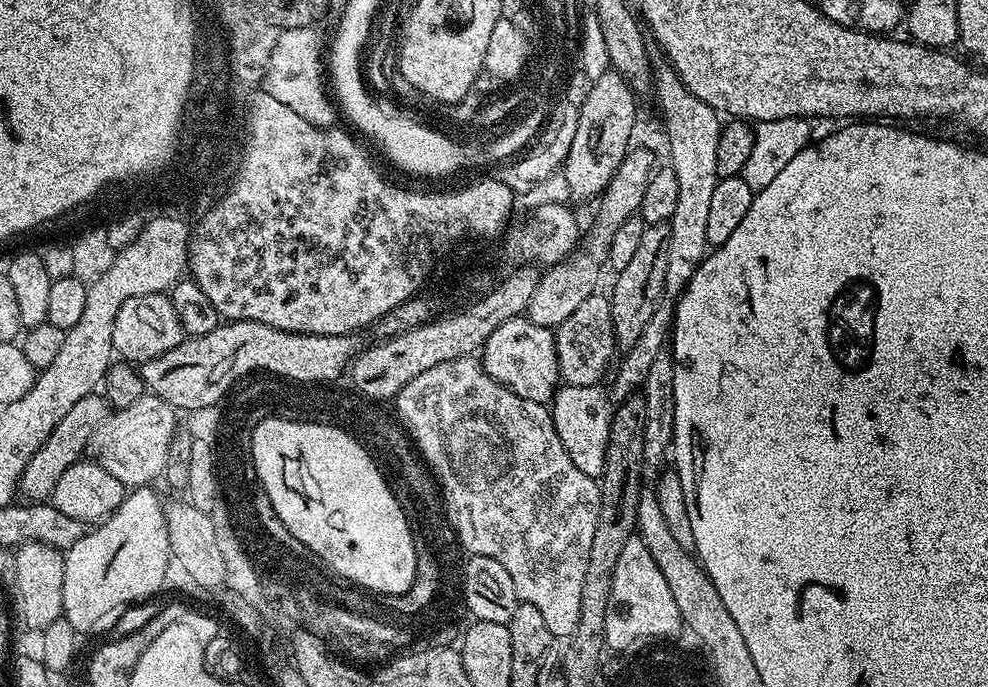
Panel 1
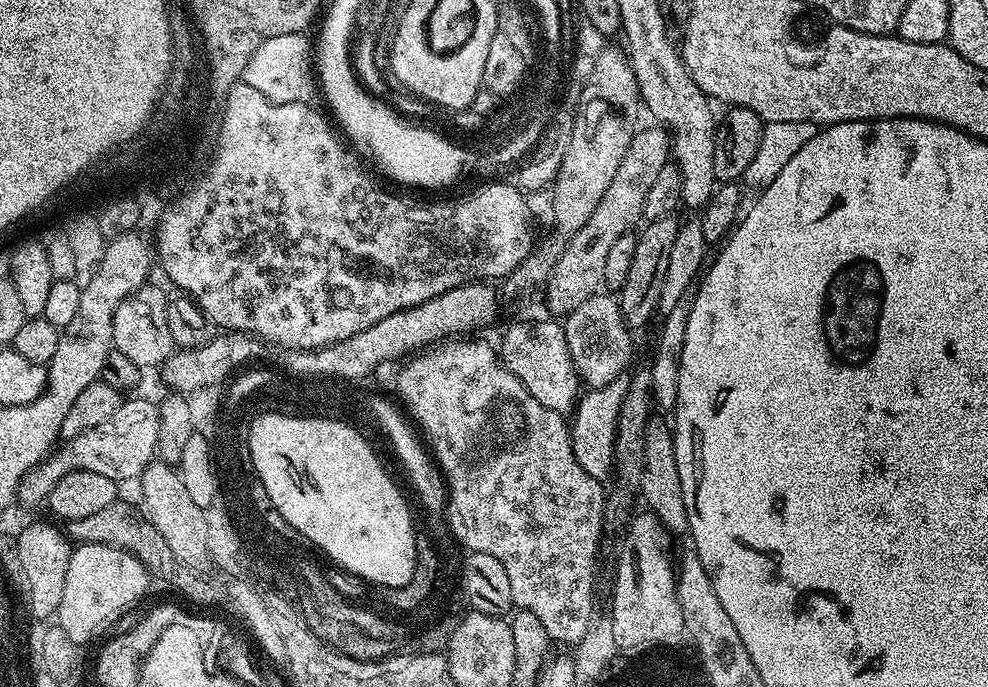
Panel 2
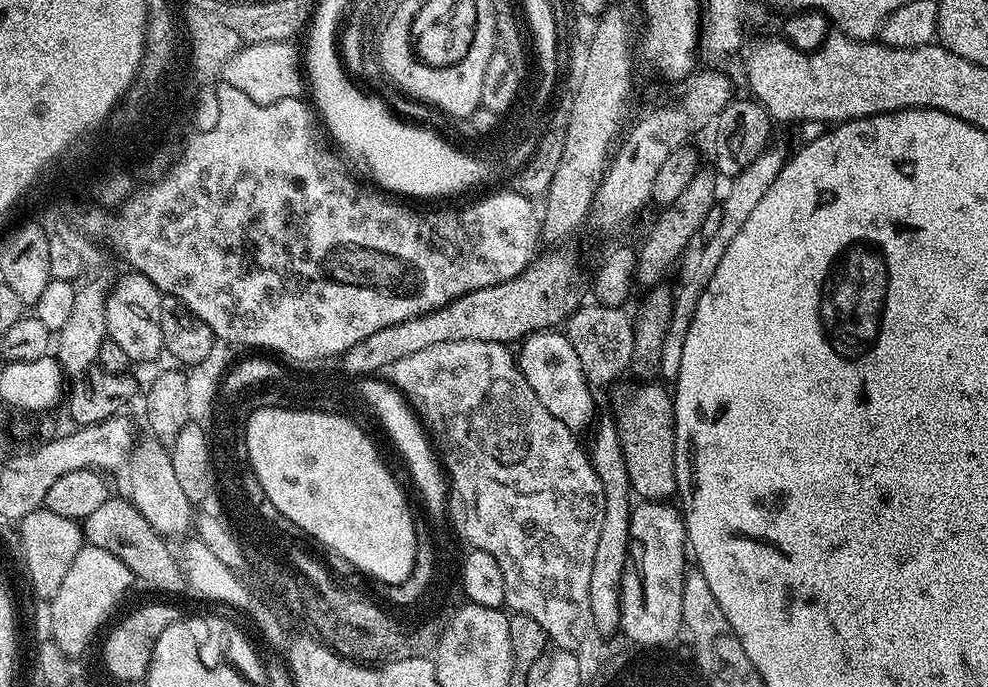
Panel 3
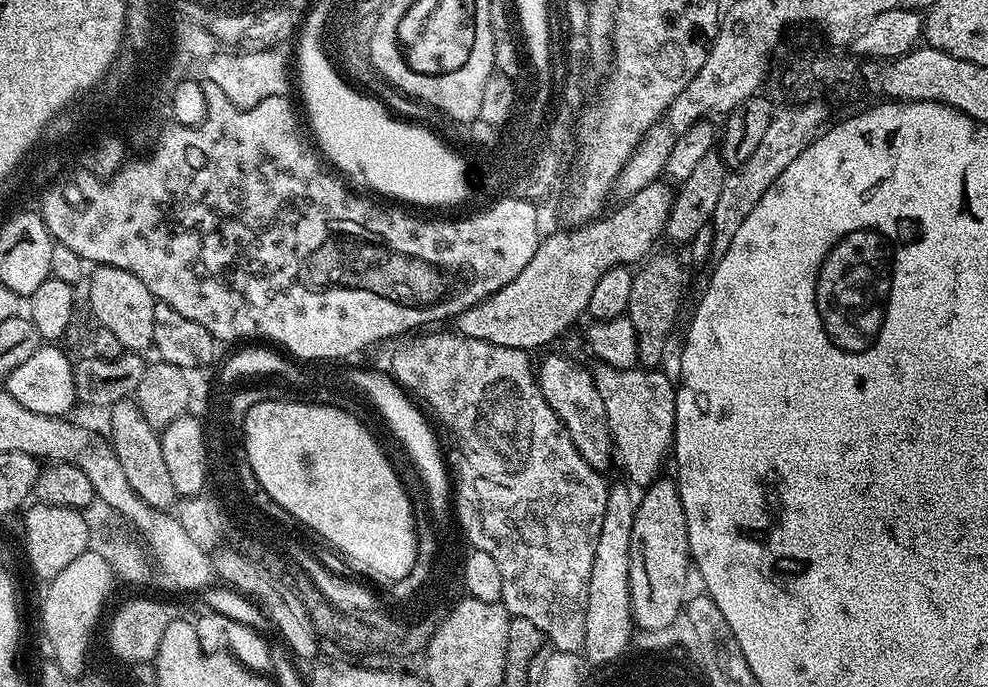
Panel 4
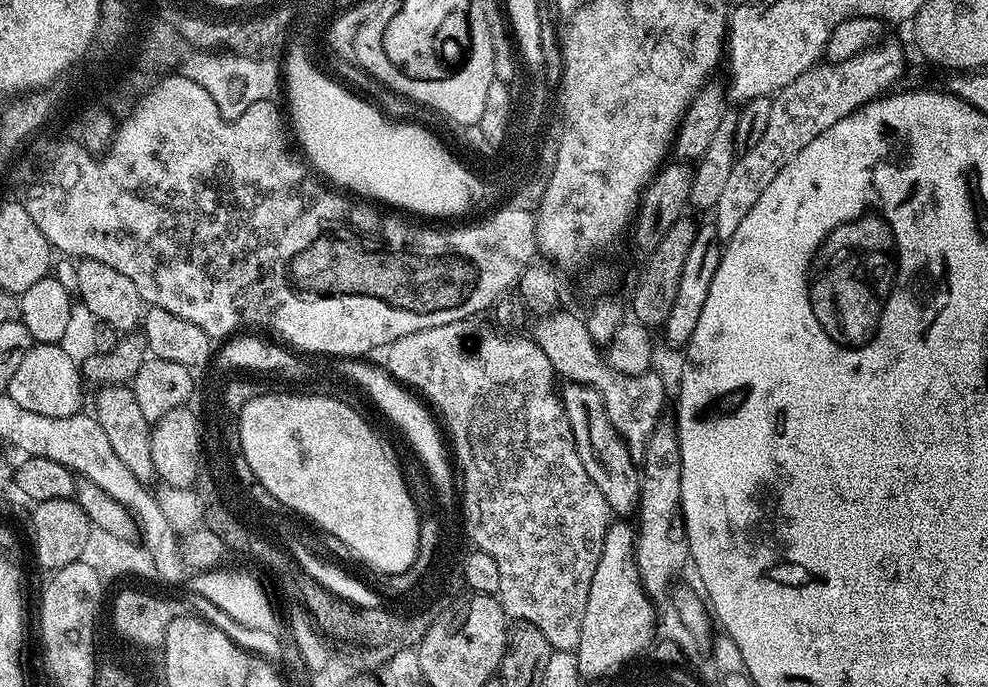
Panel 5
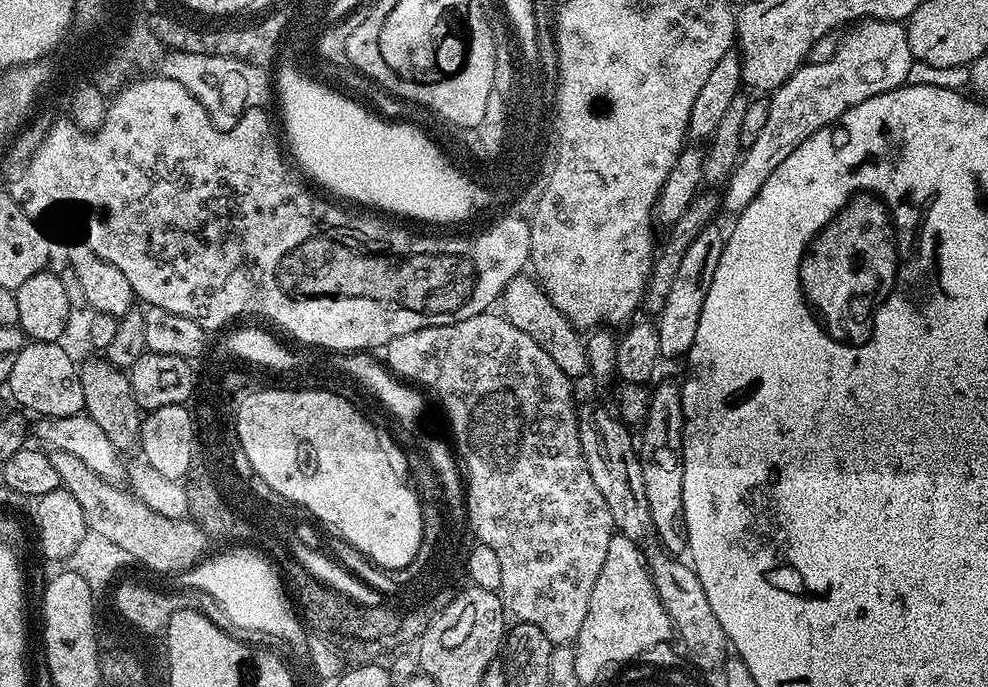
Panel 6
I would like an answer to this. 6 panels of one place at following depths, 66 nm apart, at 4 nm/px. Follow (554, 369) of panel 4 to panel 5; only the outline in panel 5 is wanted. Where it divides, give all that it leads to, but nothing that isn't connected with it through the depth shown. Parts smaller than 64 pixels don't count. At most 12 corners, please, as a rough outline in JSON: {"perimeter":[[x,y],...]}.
{"perimeter":[[565,383],[560,400],[590,482],[613,513],[640,506],[641,469],[602,394]]}

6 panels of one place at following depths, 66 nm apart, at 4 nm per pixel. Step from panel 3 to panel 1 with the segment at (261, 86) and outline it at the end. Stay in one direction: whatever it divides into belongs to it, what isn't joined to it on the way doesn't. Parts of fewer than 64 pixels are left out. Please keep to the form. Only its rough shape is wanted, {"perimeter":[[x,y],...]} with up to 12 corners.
{"perimeter":[[284,29],[262,88],[301,118],[338,112],[320,32]]}

